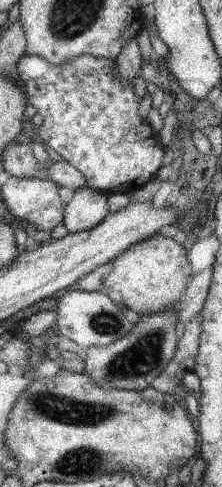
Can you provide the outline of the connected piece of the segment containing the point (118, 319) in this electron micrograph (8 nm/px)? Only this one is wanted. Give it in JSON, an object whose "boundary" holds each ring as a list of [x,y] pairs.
{"boundary":[[[72,290],[66,292],[58,301],[55,311],[58,313],[56,323],[54,323],[56,334],[65,335],[83,348],[114,343],[134,328],[134,323],[128,320],[122,309],[114,304],[109,296],[98,291]]]}

